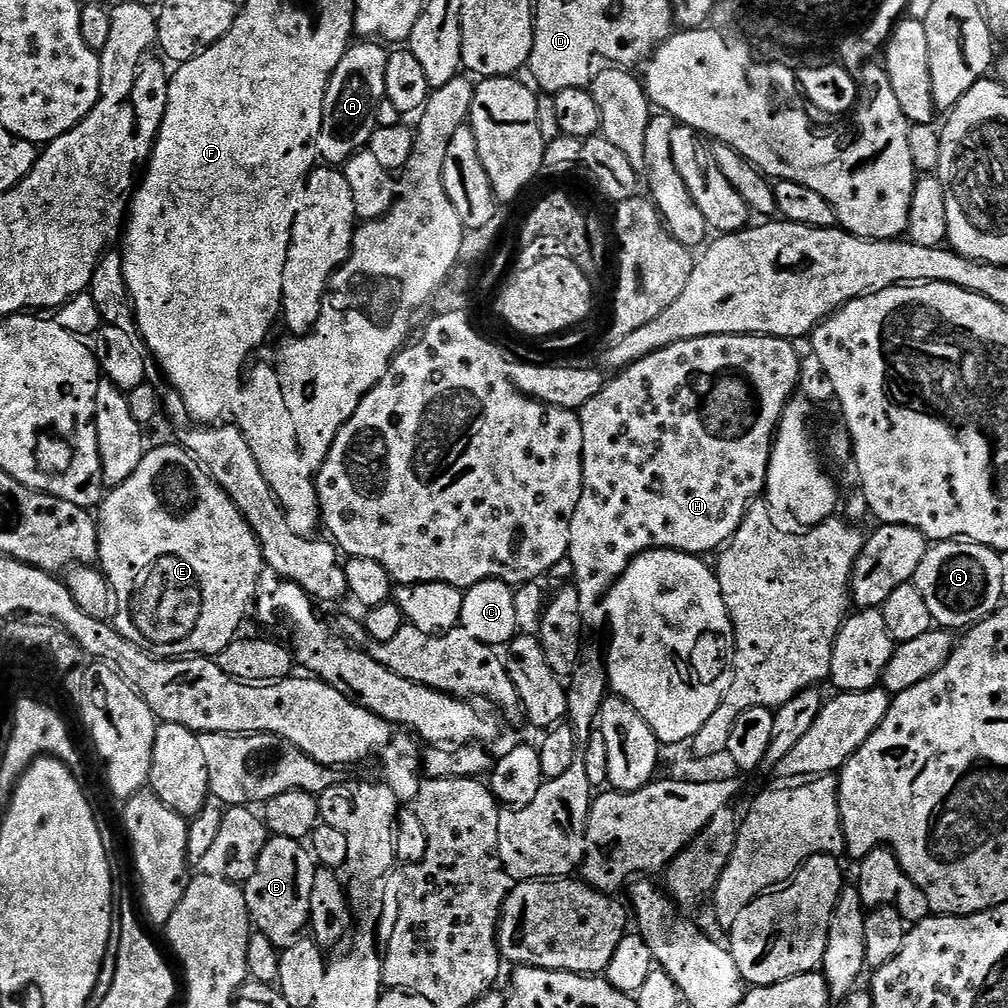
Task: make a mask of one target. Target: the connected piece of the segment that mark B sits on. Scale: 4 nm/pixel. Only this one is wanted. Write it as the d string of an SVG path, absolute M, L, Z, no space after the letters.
M272 836L258 858L254 874L243 885L248 915L255 931L266 934L278 949L286 949L301 939L303 932L300 931L309 927L310 894L317 867L311 851L301 841Z

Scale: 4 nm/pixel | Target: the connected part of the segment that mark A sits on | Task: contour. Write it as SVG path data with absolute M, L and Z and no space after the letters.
M380 42L353 43L338 62L328 83L324 99L324 121L316 139L319 159L328 166L343 166L355 152L367 149L370 138L376 133L379 107L385 102L386 62L389 49Z

